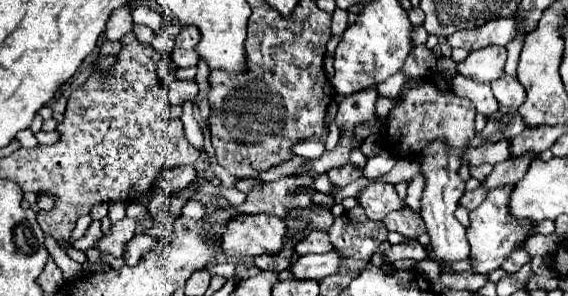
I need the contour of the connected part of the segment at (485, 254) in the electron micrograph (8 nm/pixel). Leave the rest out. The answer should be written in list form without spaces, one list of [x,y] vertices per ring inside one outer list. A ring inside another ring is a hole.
[[[501,186],[499,190],[487,192],[485,202],[471,212],[471,226],[467,230],[467,240],[471,244],[469,260],[471,260],[471,270],[475,274],[489,274],[495,268],[499,268],[501,262],[509,256],[509,252],[517,244],[521,244],[521,242],[525,242],[529,238],[529,230],[531,230],[533,224],[509,218],[507,202],[509,202],[511,190],[513,190],[513,186]]]

